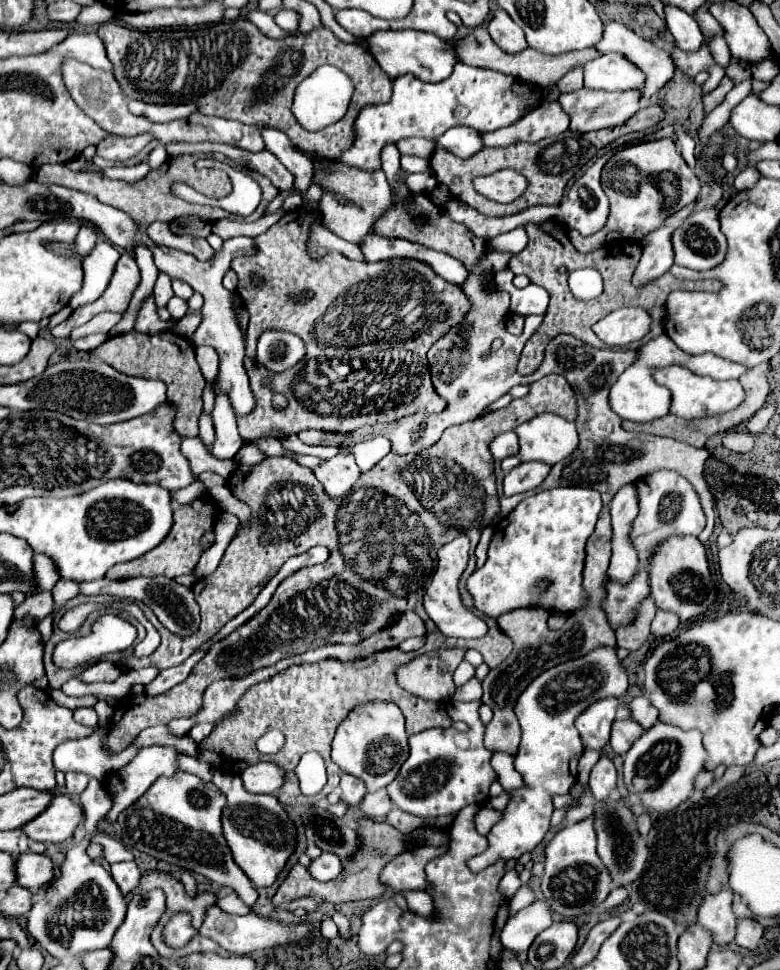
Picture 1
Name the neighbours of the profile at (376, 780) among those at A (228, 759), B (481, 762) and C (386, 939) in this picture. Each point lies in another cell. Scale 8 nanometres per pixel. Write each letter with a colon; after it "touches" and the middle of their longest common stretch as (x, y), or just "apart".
A: touches (349, 713)
B: touches (406, 759)
C: apart

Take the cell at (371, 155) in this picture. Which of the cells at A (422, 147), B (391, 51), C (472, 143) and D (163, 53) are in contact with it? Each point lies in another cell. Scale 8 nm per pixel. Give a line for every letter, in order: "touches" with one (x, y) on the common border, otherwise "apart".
A: touches (417, 137)
B: touches (424, 79)
C: touches (455, 126)
D: touches (359, 113)

